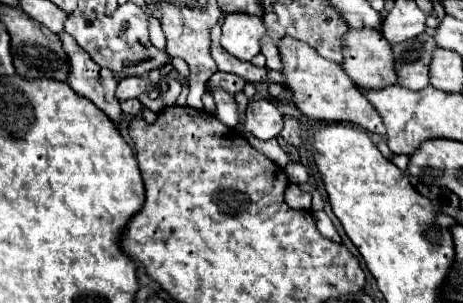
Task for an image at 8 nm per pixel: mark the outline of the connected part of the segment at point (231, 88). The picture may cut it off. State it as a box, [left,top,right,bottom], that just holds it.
[207,71,245,93]

